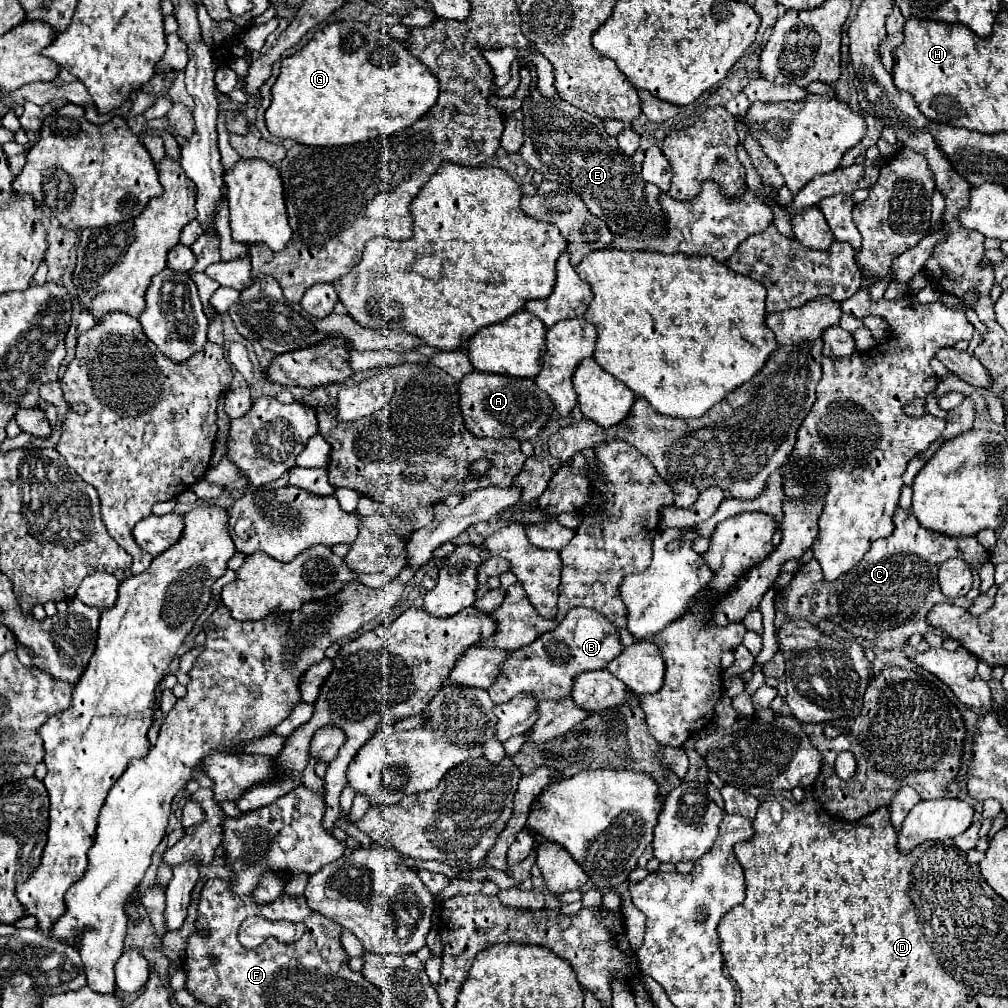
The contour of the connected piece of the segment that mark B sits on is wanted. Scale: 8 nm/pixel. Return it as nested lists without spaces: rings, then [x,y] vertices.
[[[571,608],[555,630],[539,636],[535,642],[531,642],[531,646],[509,652],[507,660],[501,664],[495,684],[487,688],[487,692],[495,704],[503,704],[517,694],[533,696],[537,702],[561,702],[571,696],[573,682],[579,674],[607,668],[607,664],[617,658],[621,650],[623,646],[619,642],[617,628],[607,618],[591,608]]]

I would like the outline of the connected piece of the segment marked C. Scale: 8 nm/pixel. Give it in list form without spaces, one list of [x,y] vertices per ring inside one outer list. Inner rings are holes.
[[[897,510],[893,516],[895,530],[889,538],[873,542],[871,550],[865,558],[839,576],[833,582],[827,582],[821,574],[819,562],[813,558],[803,564],[801,570],[793,576],[787,588],[781,588],[775,596],[775,630],[779,634],[779,624],[783,620],[807,620],[809,624],[819,624],[821,620],[829,620],[843,630],[873,642],[879,648],[891,650],[901,648],[909,640],[911,634],[927,634],[933,628],[927,624],[927,612],[931,606],[939,602],[951,602],[961,608],[969,608],[977,598],[979,590],[979,568],[989,560],[989,552],[977,542],[975,536],[969,538],[949,538],[939,536],[923,528],[915,516],[907,510]],[[947,558],[961,558],[971,566],[973,572],[973,588],[967,596],[949,600],[943,596],[937,584],[937,570],[941,562]]]

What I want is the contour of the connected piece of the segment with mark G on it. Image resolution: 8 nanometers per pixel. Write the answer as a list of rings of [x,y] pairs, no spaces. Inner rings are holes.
[[[335,22],[335,24],[329,24],[321,30],[317,30],[313,34],[313,38],[301,50],[297,50],[295,54],[281,60],[279,78],[271,88],[271,106],[265,110],[265,124],[267,124],[267,130],[273,136],[293,138],[293,140],[297,140],[301,144],[307,144],[307,146],[343,146],[343,144],[355,144],[355,142],[361,142],[361,140],[371,140],[375,136],[389,136],[389,134],[395,134],[395,132],[411,126],[413,122],[417,122],[421,116],[425,116],[429,112],[429,108],[437,102],[437,96],[439,96],[437,78],[399,40],[391,38],[387,32],[371,30],[363,22],[359,22],[359,24],[355,24],[355,22]]]

